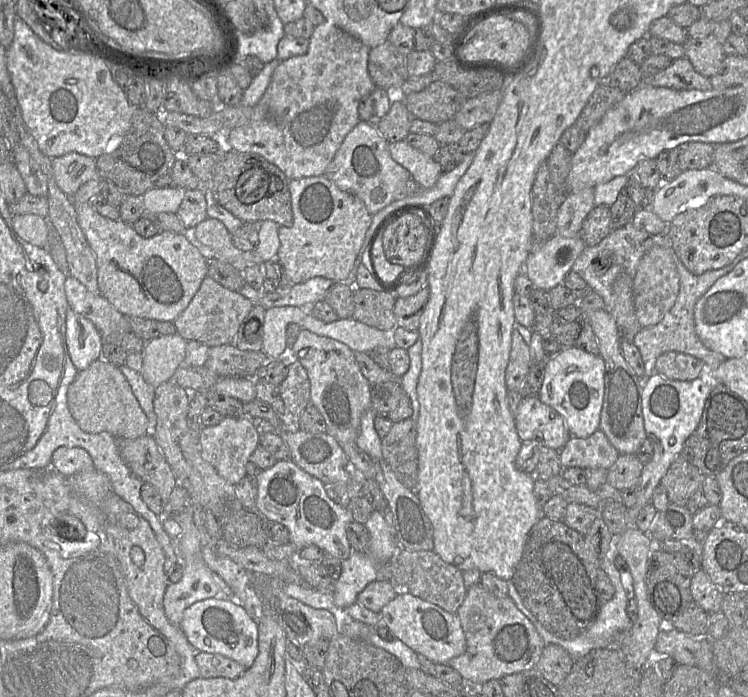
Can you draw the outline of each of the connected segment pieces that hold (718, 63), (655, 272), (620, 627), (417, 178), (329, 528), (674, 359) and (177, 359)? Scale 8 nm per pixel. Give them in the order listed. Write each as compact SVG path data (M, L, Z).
M711 34L705 37L688 37L683 44L685 57L699 74L711 78L723 71L726 54L722 44Z
M653 247L641 258L633 276L633 299L641 328L660 322L674 305L679 292L679 273L665 247Z
M602 558L602 569L606 572L607 576L609 577L615 589L615 593L610 600L603 603L595 623L585 633L582 633L572 639L564 639L561 637L557 637L552 633L548 632L547 630L545 630L544 627L535 619L533 614L529 610L527 610L523 605L522 600L514 586L512 579L507 581L508 596L513 600L514 604L520 610L520 612L525 617L527 617L529 621L534 625L534 627L536 628L537 632L539 633L539 635L541 636L546 645L556 644L561 646L569 653L569 655L574 661L577 661L593 649L617 646L618 637L622 633L626 632L632 625L632 622L629 619L626 611L628 598L626 596L625 590L621 582L620 573L615 568L612 559Z
M405 140L389 143L391 157L404 167L420 188L433 187L441 175L441 168L434 159L415 149Z
M277 460L271 468L261 471L256 488L256 511L266 520L283 524L289 531L289 543L296 551L307 545L316 545L326 554L342 561L350 556L353 549L346 536L346 527L353 521L351 511L348 507L332 501L326 493L326 486L319 479L305 472L291 460Z
M676 351L661 354L655 372L669 380L691 381L706 374L705 364L698 358Z
M179 334L163 335L146 342L141 374L153 388L171 381L185 359L187 341Z

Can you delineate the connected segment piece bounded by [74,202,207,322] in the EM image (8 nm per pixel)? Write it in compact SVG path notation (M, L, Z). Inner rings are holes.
M88 202L74 203L74 208L77 214L79 227L81 228L87 243L95 255L99 293L105 297L117 311L125 316L173 322L177 316L188 306L191 299L198 291L201 282L207 276L207 260L201 255L200 251L198 250L197 243L192 239L190 232L174 233L171 231L161 231L153 237L143 238L135 232L132 225L129 225L120 219L111 220L102 216Z

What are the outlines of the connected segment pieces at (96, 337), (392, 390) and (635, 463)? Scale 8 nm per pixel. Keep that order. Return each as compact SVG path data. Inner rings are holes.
M68 308L66 313L66 342L71 360L78 371L85 370L102 357L104 344L94 324Z
M394 381L373 384L370 392L371 409L376 416L400 422L412 415L412 406L409 397Z
M620 454L615 463L607 470L610 486L624 491L636 487L640 481L644 464L632 454Z

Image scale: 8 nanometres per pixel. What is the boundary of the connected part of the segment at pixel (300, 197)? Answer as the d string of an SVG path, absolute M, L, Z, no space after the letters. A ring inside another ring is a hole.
M324 175L290 179L289 192L293 223L290 227L278 227L280 246L276 256L287 276L288 283L303 283L314 277L330 279L335 283L344 283L353 269L373 215L367 211L359 198L341 190Z

